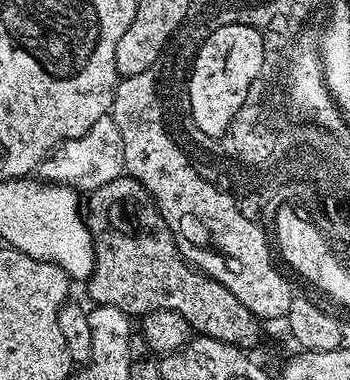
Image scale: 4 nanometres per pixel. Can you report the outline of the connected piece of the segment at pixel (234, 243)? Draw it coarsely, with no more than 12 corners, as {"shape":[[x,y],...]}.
{"shape":[[152,72],[118,80],[125,173],[181,256],[258,319],[295,296],[266,230],[165,130]]}

